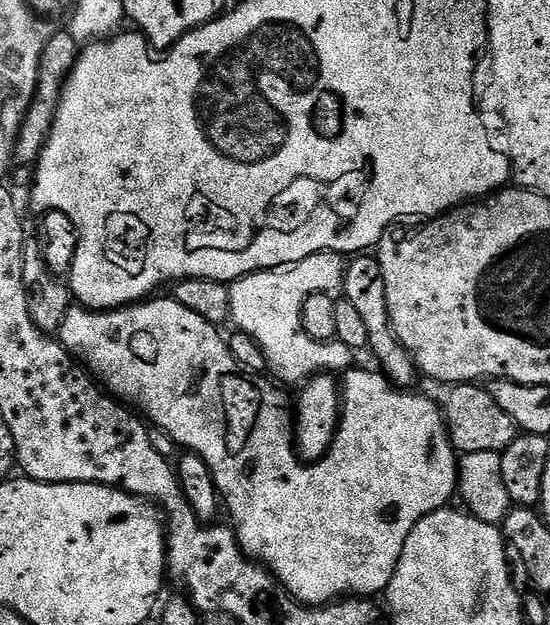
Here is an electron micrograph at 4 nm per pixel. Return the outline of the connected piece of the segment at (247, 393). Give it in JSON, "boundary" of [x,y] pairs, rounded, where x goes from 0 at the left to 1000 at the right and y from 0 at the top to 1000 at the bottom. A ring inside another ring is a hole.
{"boundary":[[[271,477],[251,486],[236,486],[231,493],[205,493],[202,496],[162,496],[151,490],[133,490],[113,509],[113,522],[105,533],[109,552],[162,597],[171,598],[173,606],[202,632],[231,643],[256,667],[267,669],[282,683],[293,685],[329,718],[356,728],[380,747],[387,771],[398,787],[398,798],[405,811],[415,811],[422,824],[420,843],[429,854],[429,864],[438,880],[456,896],[480,904],[509,934],[522,944],[524,952],[535,960],[562,970],[600,966],[605,960],[620,957],[684,957],[684,952],[704,949],[705,933],[716,925],[716,912],[724,906],[724,893],[731,893],[731,874],[738,874],[738,861],[745,861],[745,848],[775,822],[795,819],[809,811],[815,800],[831,792],[831,750],[833,725],[822,714],[822,704],[815,698],[815,677],[807,672],[807,662],[798,645],[791,646],[778,634],[762,634],[756,624],[722,621],[696,595],[669,589],[642,586],[624,597],[622,606],[622,645],[618,650],[618,677],[611,688],[611,698],[604,704],[604,714],[585,736],[555,739],[542,728],[536,715],[516,717],[516,627],[515,619],[500,613],[487,614],[489,603],[480,598],[442,594],[429,582],[422,563],[415,558],[415,546],[404,536],[402,526],[391,518],[375,515],[375,509],[360,509],[353,496],[338,496],[324,482],[300,477],[284,480]]]}

